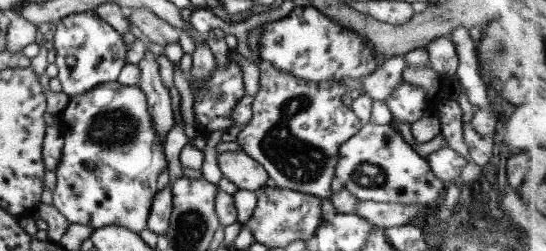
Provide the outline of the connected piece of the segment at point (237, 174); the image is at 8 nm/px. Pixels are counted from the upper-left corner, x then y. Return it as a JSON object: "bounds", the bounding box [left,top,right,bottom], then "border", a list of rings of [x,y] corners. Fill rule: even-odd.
{"bounds":[216,150,271,192],"border":[[[242,150],[223,151],[216,156],[221,177],[228,179],[237,189],[256,192],[271,184],[262,165],[248,157]]]}

